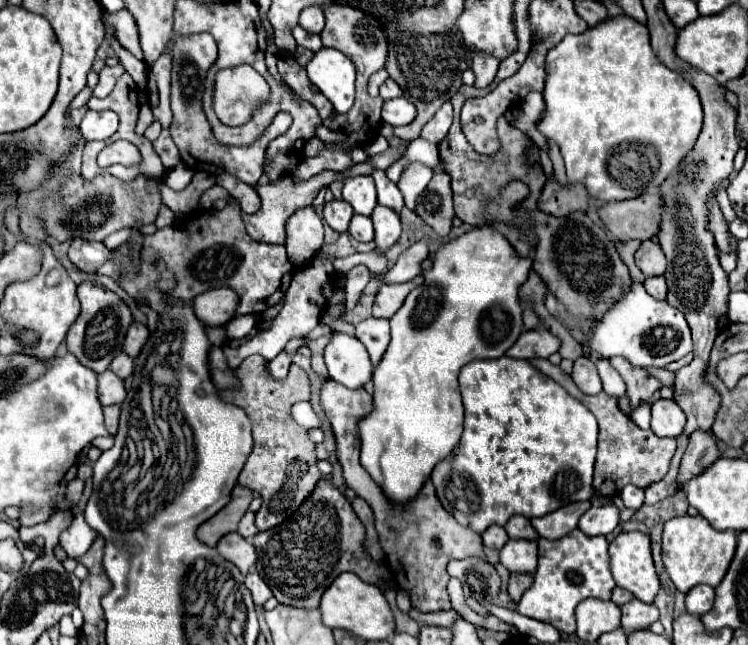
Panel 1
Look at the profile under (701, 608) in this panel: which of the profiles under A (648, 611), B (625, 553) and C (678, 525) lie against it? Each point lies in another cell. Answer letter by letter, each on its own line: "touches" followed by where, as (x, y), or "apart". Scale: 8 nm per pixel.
A: apart
B: apart
C: touches (701, 583)

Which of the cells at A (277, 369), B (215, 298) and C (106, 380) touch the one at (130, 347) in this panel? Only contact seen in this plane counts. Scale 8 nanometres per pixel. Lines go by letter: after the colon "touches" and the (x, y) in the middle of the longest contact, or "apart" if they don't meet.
A: apart
B: apart
C: apart

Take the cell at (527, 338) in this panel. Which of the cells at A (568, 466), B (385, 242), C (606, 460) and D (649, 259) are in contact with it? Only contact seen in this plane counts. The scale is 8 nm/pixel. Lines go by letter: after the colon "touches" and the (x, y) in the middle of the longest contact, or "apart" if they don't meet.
A: touches (517, 358)
B: apart
C: touches (538, 357)
D: apart

